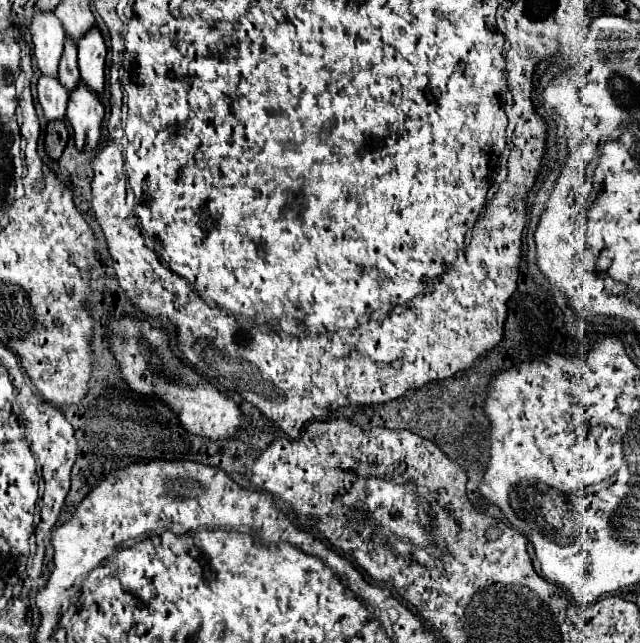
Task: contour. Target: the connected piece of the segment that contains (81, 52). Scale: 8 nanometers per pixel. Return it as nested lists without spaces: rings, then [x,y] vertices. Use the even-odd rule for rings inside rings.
[[[94,24],[92,30],[88,30],[78,40],[78,66],[82,82],[96,94],[102,94],[104,90],[104,58],[106,58],[106,44],[98,26]]]

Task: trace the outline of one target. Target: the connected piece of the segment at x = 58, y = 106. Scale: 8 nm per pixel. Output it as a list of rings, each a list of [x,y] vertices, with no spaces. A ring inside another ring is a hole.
[[[40,76],[38,80],[38,102],[44,110],[46,120],[56,120],[66,116],[68,90],[60,84],[58,76]]]

